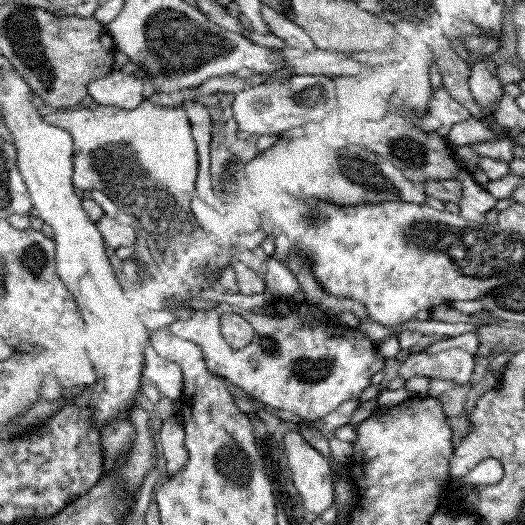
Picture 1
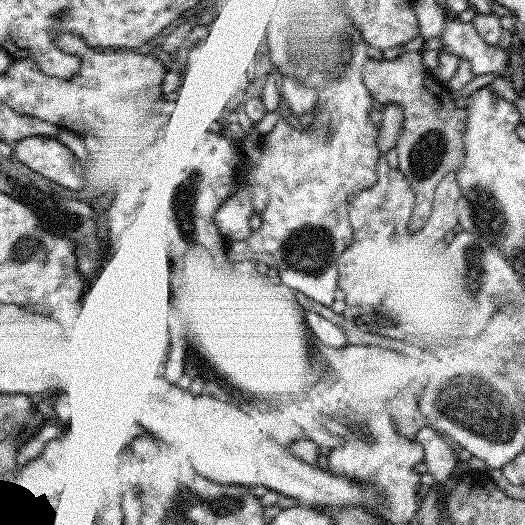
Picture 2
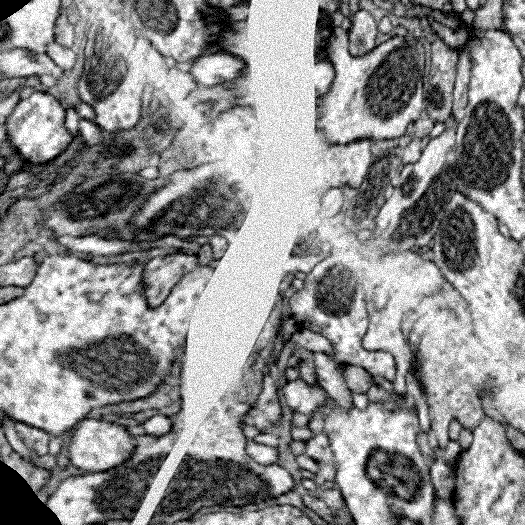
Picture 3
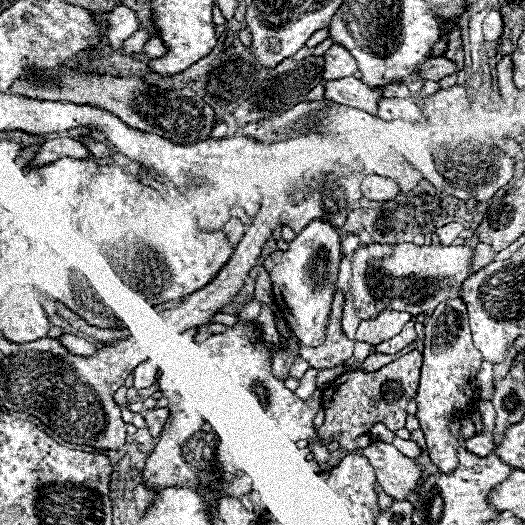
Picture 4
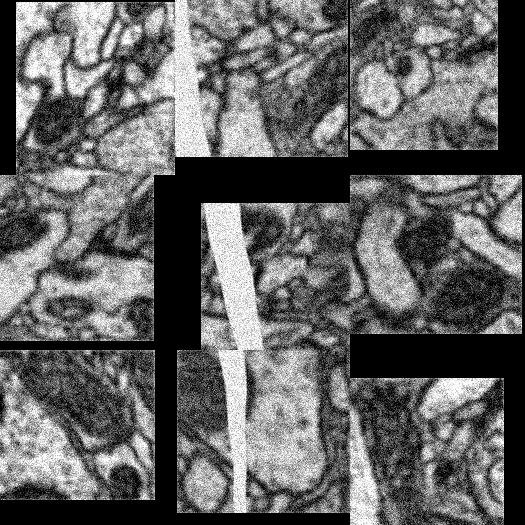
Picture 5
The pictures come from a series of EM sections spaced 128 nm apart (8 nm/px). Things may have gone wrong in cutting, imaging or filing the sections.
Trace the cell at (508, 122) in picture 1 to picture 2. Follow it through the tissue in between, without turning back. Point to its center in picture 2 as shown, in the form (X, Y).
(488, 26)

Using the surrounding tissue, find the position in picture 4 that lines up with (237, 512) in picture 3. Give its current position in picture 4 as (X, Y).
(57, 435)

